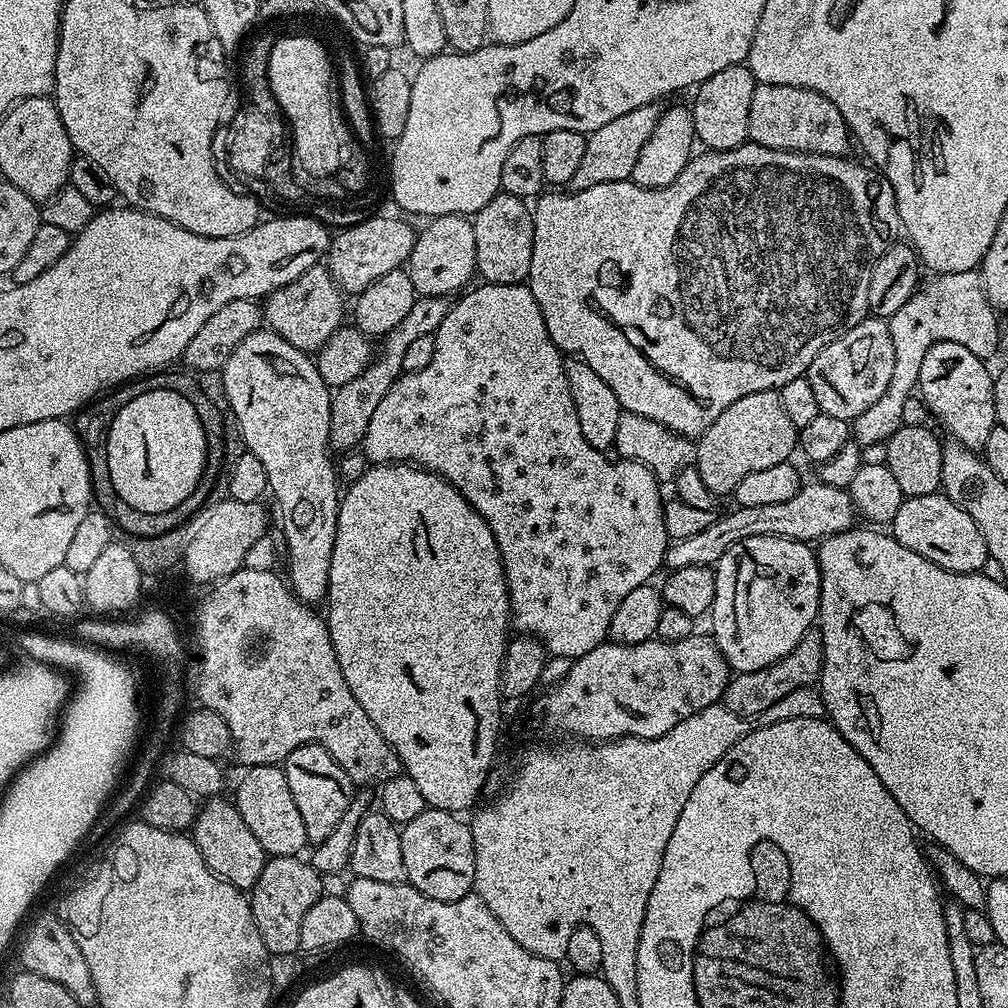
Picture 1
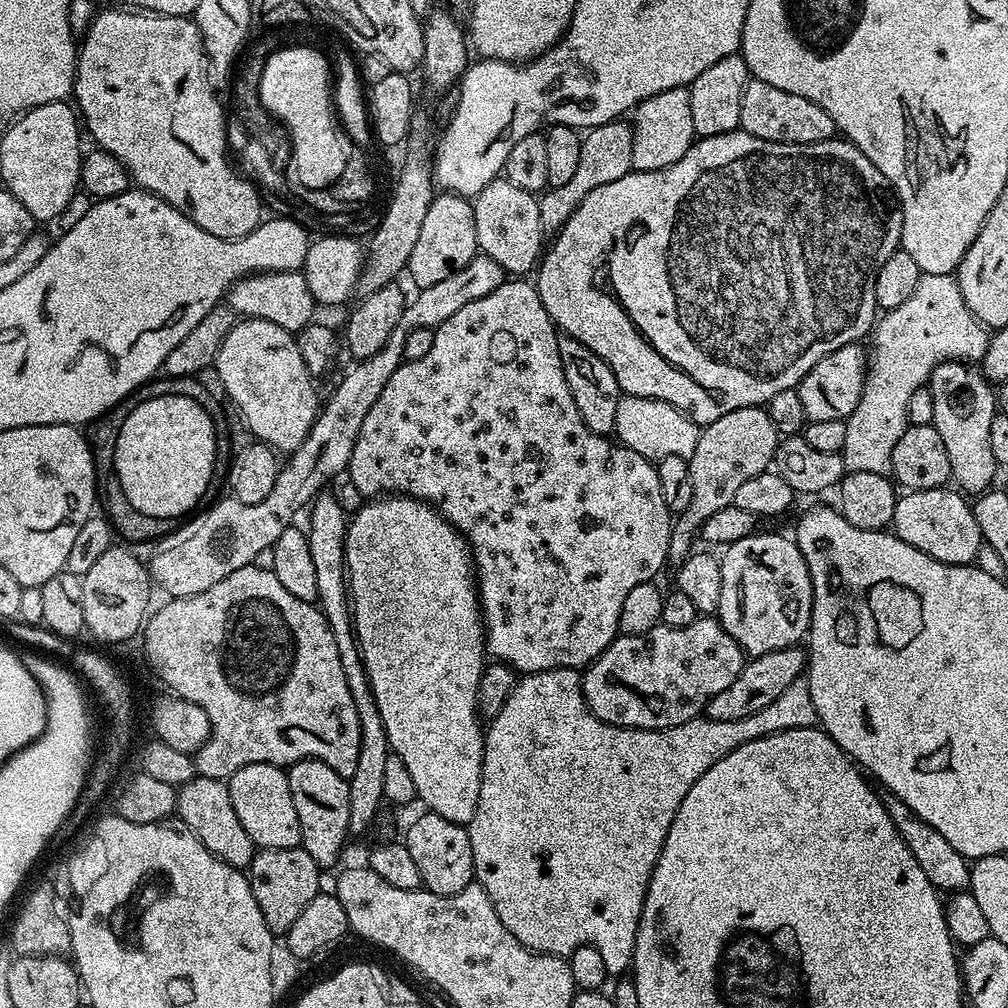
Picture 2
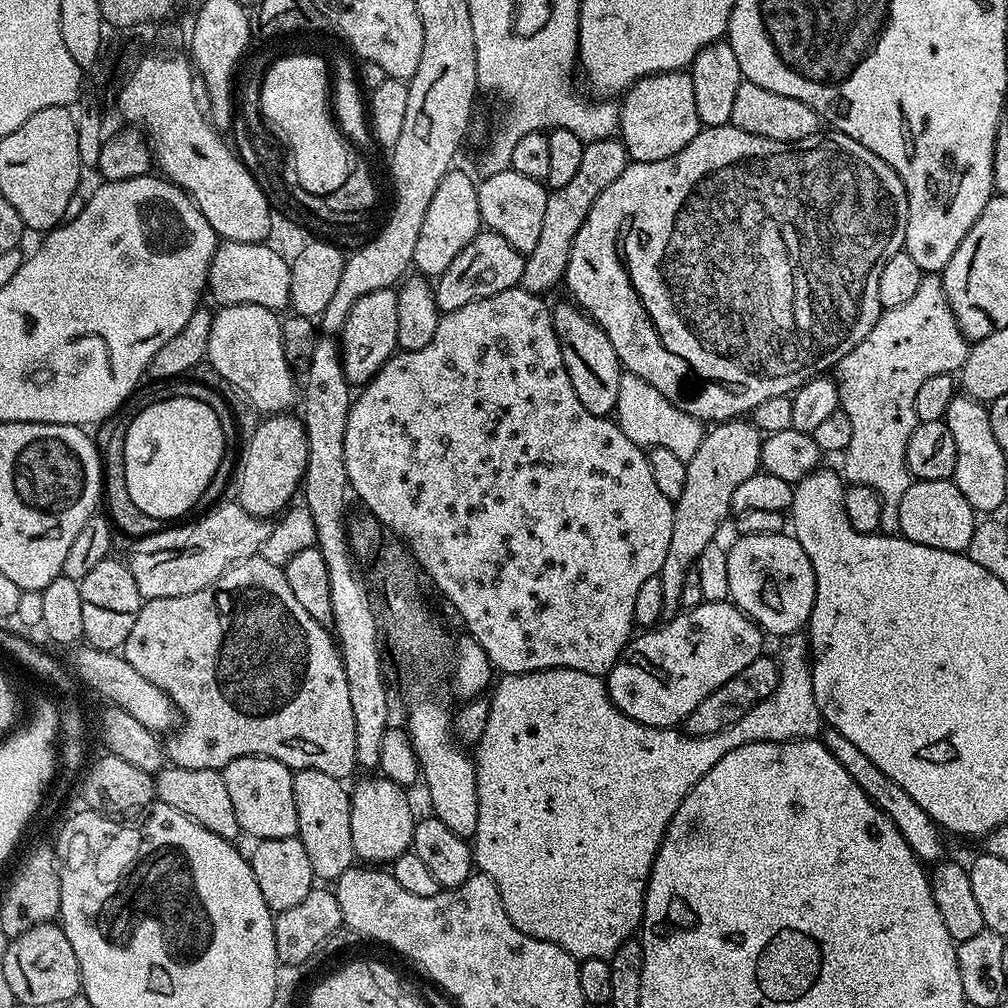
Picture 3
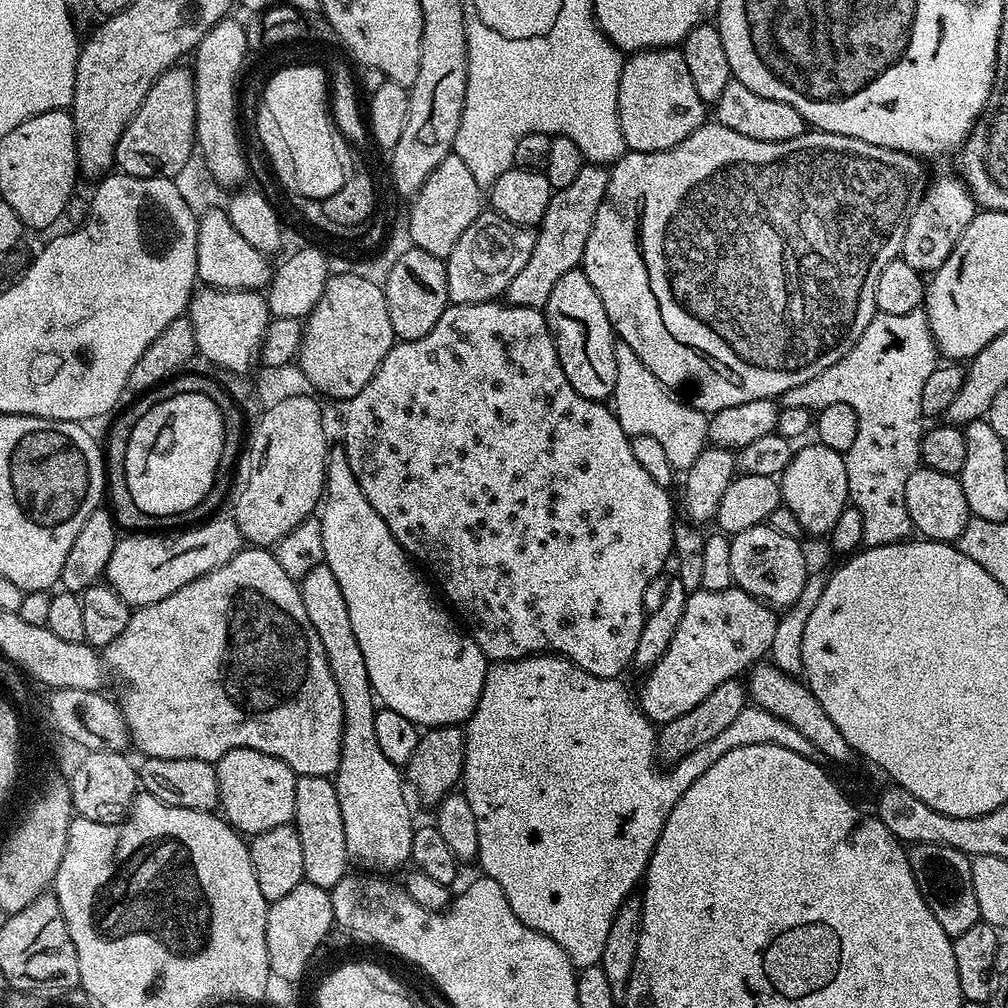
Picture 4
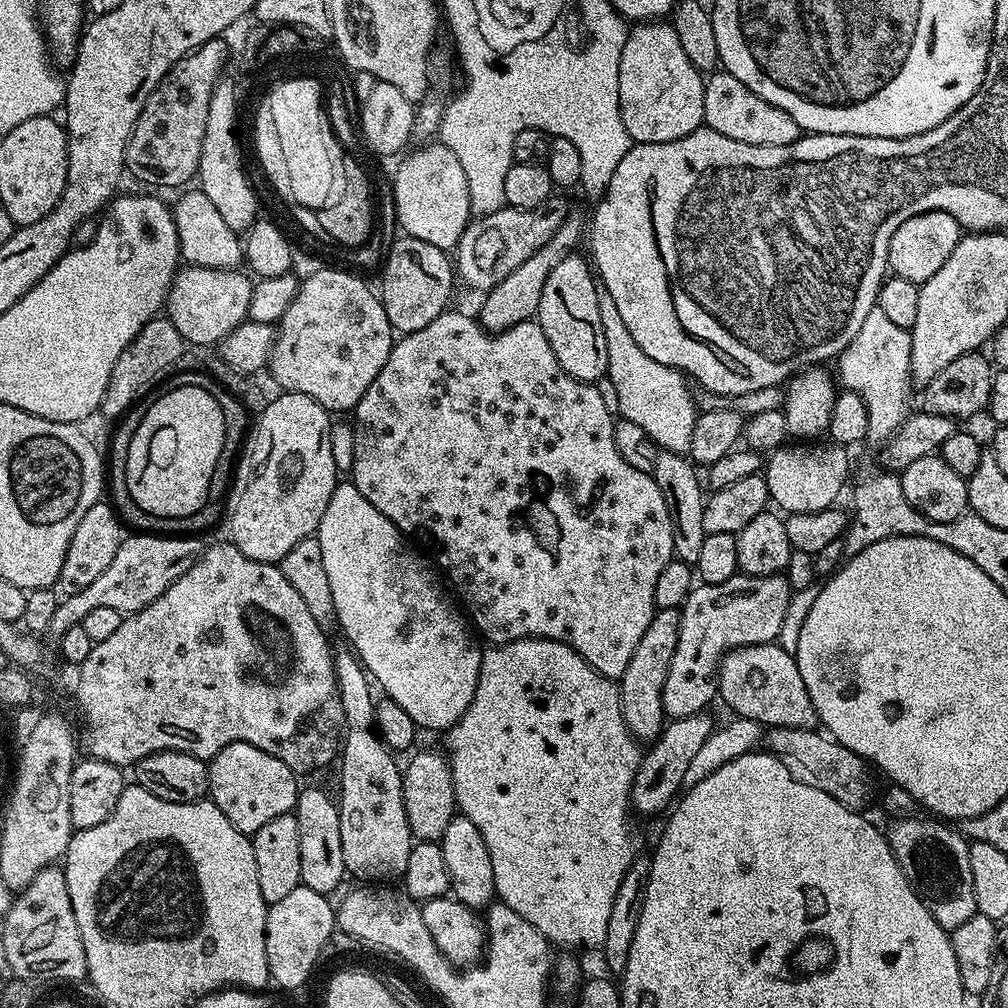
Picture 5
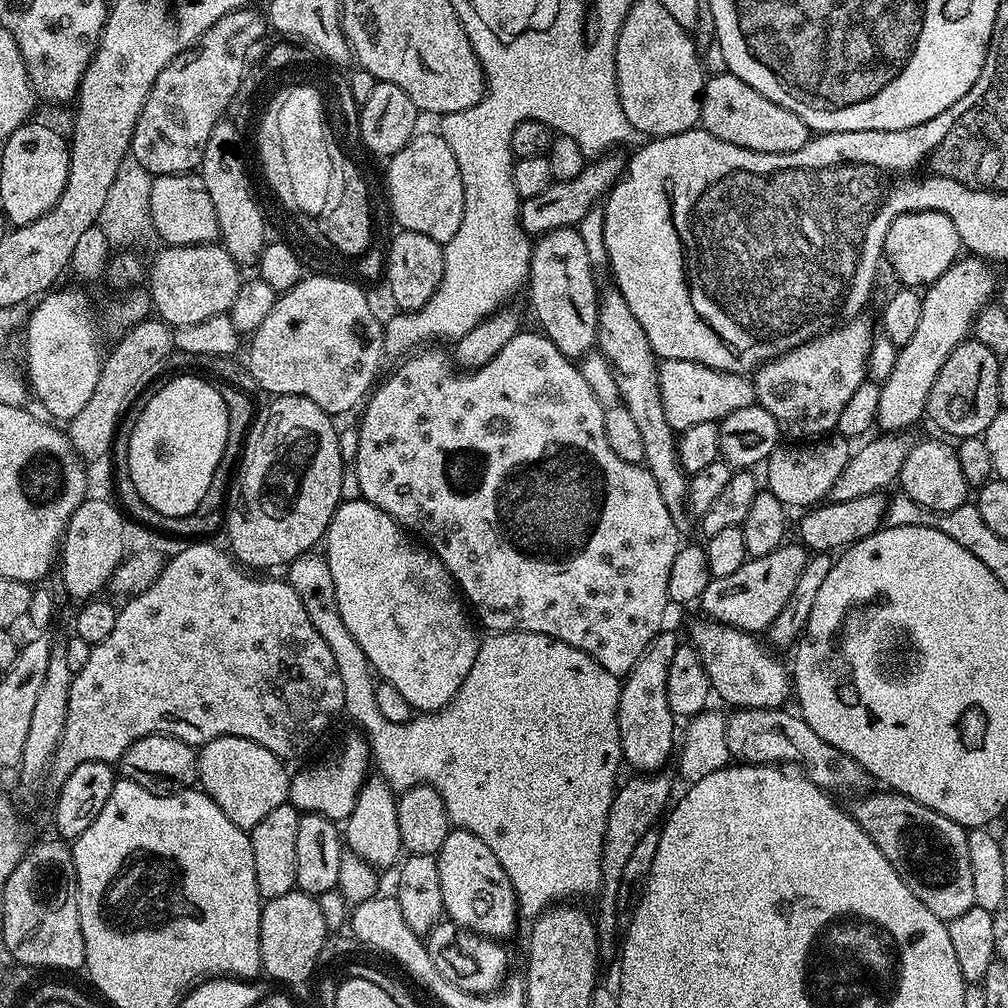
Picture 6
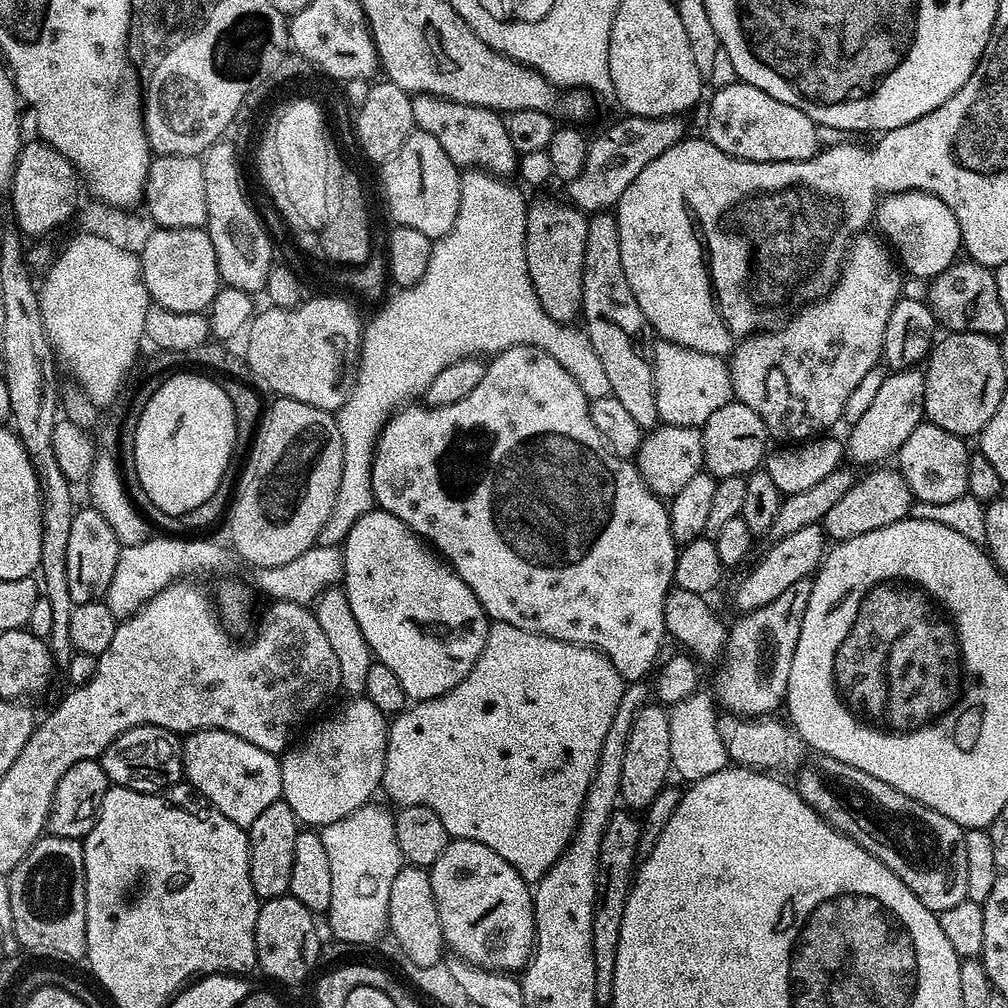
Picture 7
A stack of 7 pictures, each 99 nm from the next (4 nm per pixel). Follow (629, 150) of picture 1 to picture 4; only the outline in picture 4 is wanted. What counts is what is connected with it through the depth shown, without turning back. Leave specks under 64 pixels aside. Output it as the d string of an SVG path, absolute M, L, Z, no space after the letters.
M585 163L584 168L578 170L578 178L574 178L570 186L562 186L553 191L544 217L538 225L530 262L526 262L526 266L518 270L514 282L510 282L506 293L507 303L543 309L545 302L550 298L550 290L554 290L558 278L562 278L566 270L581 267L586 250L586 238L590 238L598 206L606 194L608 173L609 169L603 164Z

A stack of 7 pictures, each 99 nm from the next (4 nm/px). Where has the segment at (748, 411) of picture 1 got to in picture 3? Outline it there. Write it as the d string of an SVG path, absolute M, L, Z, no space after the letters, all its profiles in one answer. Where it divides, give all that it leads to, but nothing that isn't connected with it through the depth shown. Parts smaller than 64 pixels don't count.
M751 419L722 420L713 423L705 431L700 447L686 462L686 486L682 490L682 498L674 501L670 550L666 550L666 562L662 562L659 574L665 617L671 618L681 611L682 586L686 582L686 574L694 570L702 550L706 550L706 546L717 539L716 531L732 512L734 490L738 490L746 478L761 471L761 439L762 433Z

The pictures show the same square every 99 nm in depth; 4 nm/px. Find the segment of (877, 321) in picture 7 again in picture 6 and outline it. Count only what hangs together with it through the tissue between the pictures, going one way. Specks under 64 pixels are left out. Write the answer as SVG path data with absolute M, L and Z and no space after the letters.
M848 318L839 326L829 327L828 331L817 335L815 340L799 344L794 350L783 352L774 360L768 360L755 369L751 377L756 388L756 403L761 404L778 422L781 433L793 441L800 442L805 438L820 438L835 429L842 406L846 406L850 394L865 383L868 371L868 355L872 349L874 331L864 318Z

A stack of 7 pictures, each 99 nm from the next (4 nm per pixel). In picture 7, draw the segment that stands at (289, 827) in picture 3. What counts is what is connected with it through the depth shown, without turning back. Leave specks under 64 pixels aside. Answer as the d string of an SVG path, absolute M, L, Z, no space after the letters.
M198 730L183 737L184 775L183 779L200 795L206 797L230 822L247 830L275 800L282 797L281 757L274 752L258 750L254 742L238 738L226 730Z

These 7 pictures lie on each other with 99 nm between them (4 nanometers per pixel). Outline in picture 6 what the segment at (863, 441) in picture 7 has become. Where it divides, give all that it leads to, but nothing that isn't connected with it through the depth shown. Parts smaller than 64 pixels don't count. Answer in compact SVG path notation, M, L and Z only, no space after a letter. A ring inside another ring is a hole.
M971 254L957 259L941 276L927 285L922 296L922 318L910 342L899 345L894 370L880 384L880 397L876 411L876 424L885 433L896 434L908 430L911 424L925 419L930 390L938 370L950 354L969 339L976 314L990 303L998 292L998 276L992 273L993 265ZM965 259L965 260L964 260ZM928 292L928 293L927 293Z

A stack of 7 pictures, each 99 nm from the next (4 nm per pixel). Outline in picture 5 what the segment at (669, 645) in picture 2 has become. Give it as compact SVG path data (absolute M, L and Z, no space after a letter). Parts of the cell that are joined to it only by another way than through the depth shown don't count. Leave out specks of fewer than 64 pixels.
M738 574L721 584L700 584L693 587L688 599L682 605L680 613L680 633L678 650L674 650L674 662L670 662L670 674L666 674L666 686L662 690L665 717L677 720L705 711L708 703L718 696L718 673L724 655L742 646L770 644L779 637L782 630L782 618L786 618L786 606L794 591L788 585L787 575L746 576Z

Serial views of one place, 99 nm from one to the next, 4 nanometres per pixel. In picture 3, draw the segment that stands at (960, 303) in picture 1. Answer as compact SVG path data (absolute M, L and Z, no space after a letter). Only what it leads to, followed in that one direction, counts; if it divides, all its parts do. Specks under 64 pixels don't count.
M926 274L918 290L902 306L881 311L870 334L836 363L834 379L840 390L840 408L850 418L850 446L842 454L844 476L849 485L861 484L878 494L882 506L880 532L896 534L900 531L898 506L906 487L906 442L918 423L914 410L914 397L918 386L934 374L956 374L966 362L970 341L956 324L948 299L944 293L944 281L939 275Z

